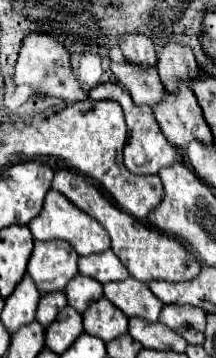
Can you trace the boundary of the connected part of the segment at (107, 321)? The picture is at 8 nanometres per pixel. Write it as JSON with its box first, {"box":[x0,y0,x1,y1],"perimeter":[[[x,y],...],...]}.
{"box":[82,296,128,342],"perimeter":[[[104,296],[94,304],[90,304],[90,308],[82,314],[82,318],[84,318],[84,330],[92,336],[102,338],[104,342],[124,334],[128,326],[128,316],[124,316],[124,312],[120,312],[120,308],[116,308]]]}

